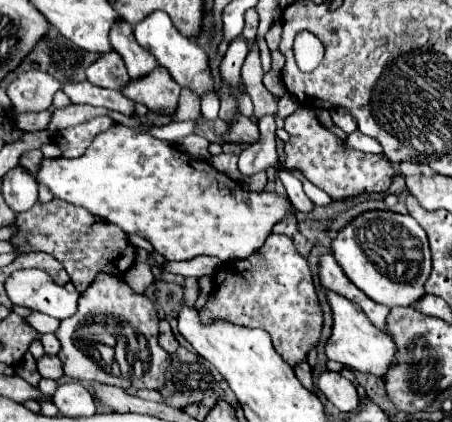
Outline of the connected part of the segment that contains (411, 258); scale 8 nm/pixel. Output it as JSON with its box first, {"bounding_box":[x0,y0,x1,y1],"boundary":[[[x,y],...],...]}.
{"bounding_box":[333,212,431,306],"boundary":[[[365,212],[339,232],[333,252],[347,278],[379,304],[413,306],[425,296],[425,282],[431,274],[429,242],[425,230],[409,214]]]}

